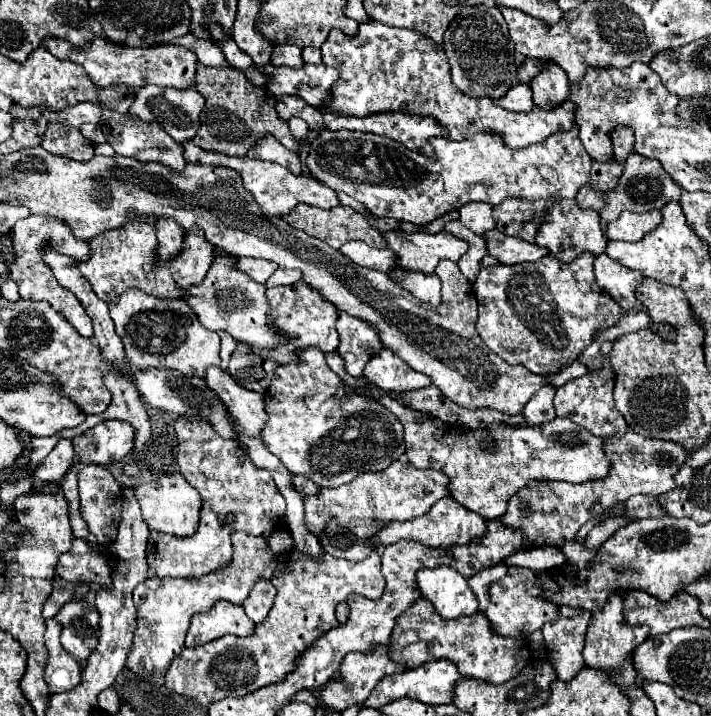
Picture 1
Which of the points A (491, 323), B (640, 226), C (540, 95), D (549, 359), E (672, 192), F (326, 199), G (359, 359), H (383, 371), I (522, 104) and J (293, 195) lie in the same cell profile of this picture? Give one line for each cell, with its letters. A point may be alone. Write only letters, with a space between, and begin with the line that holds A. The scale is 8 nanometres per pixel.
A D
B
C
E
F J
G
H
I

